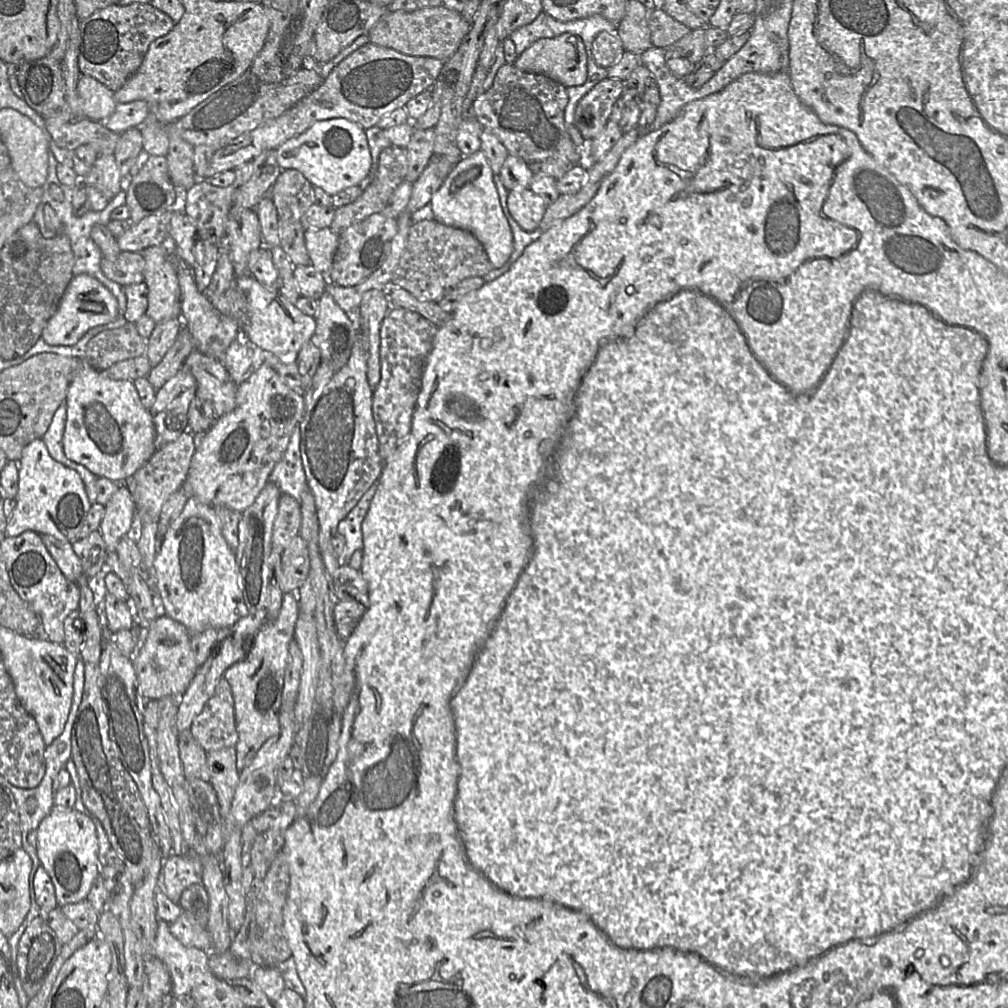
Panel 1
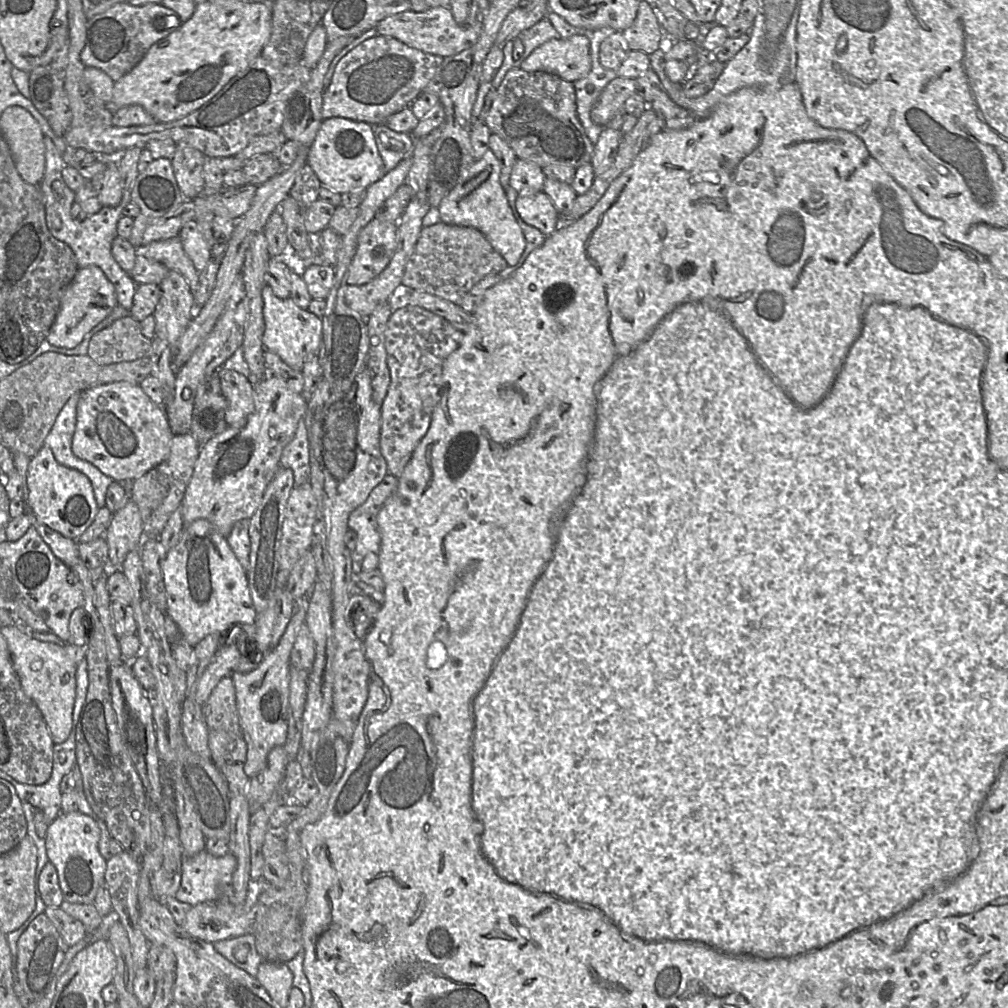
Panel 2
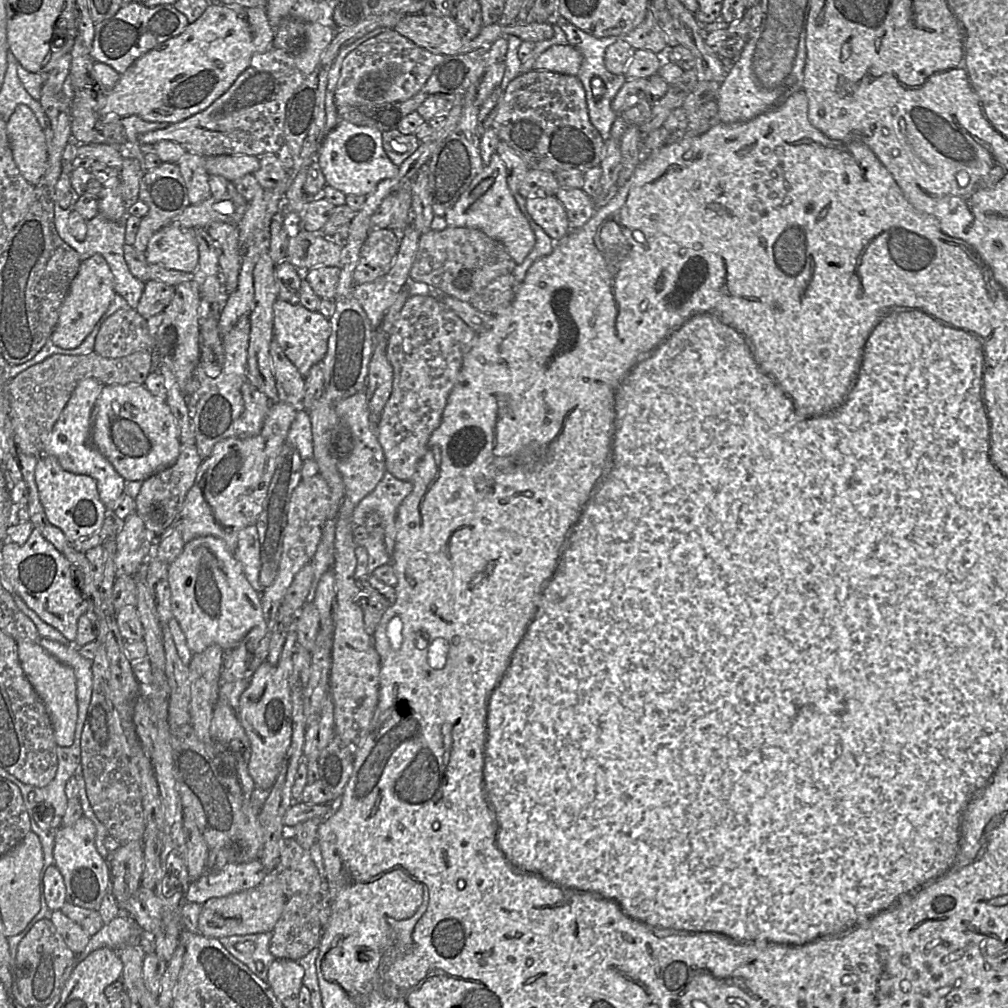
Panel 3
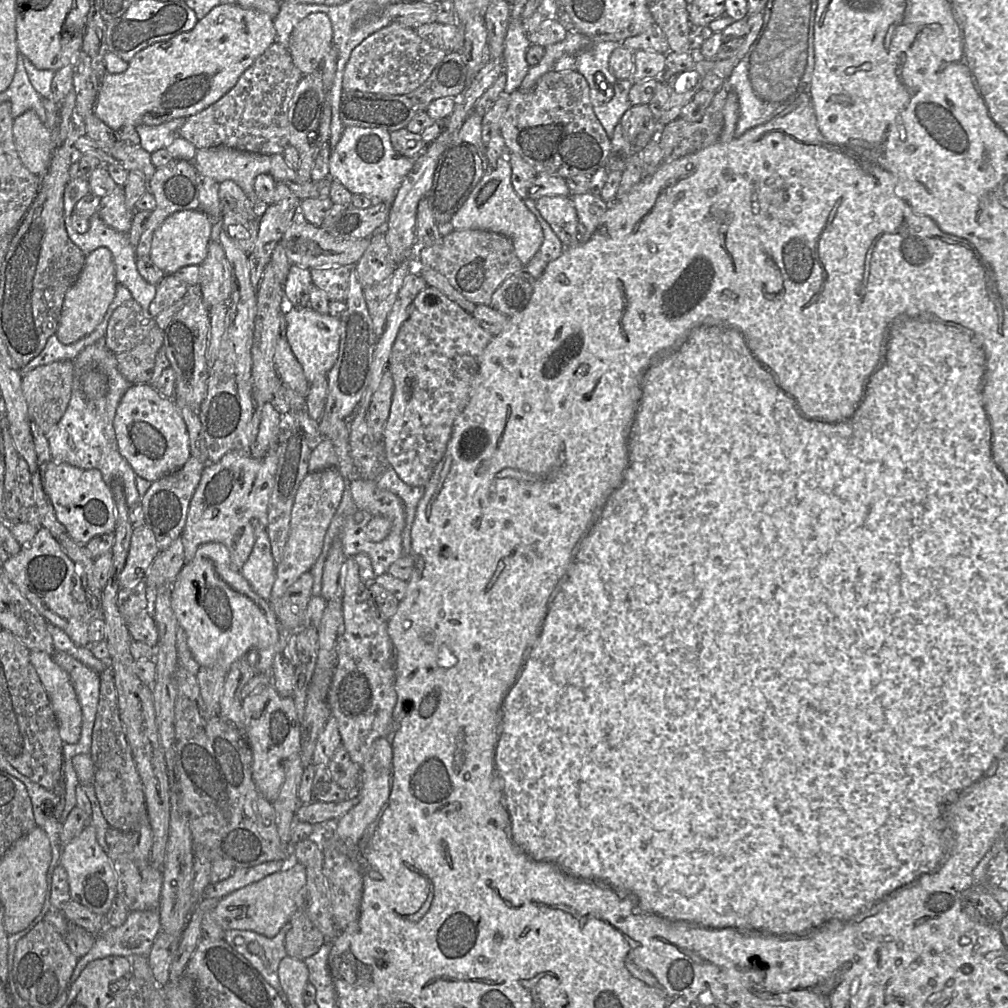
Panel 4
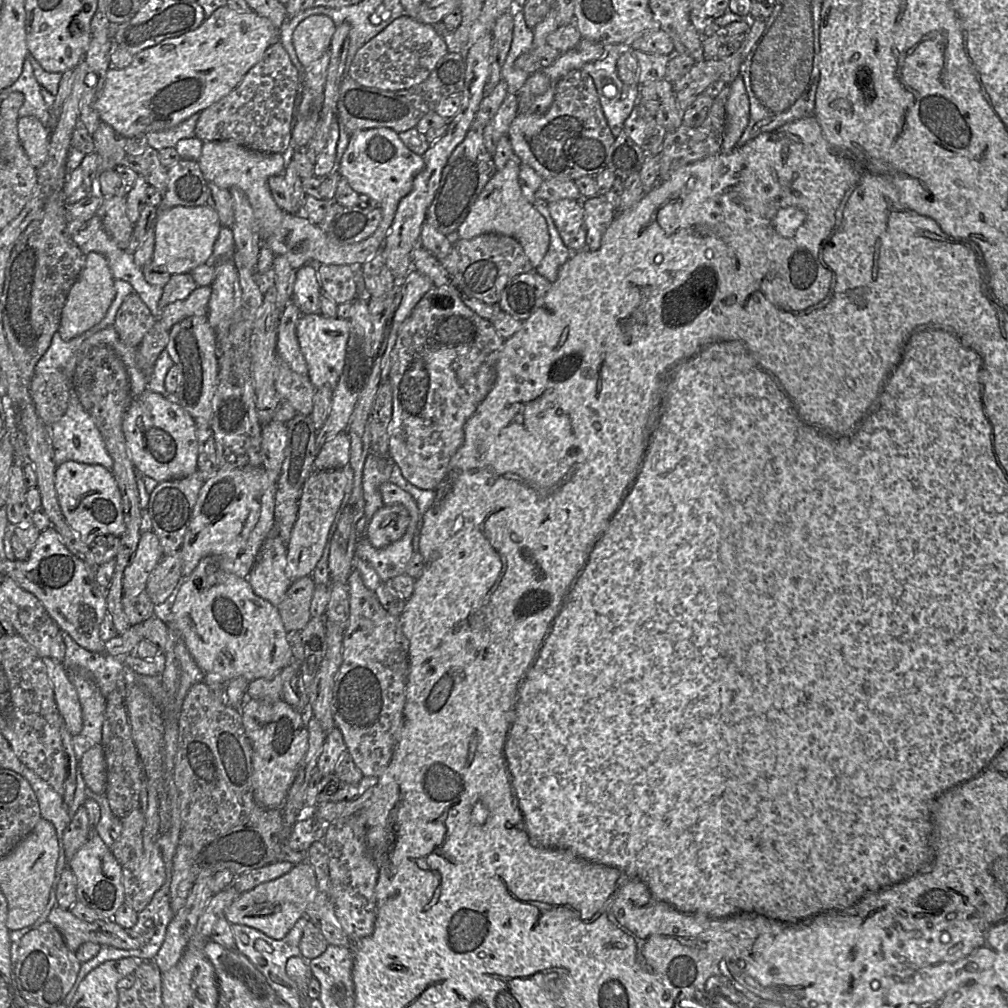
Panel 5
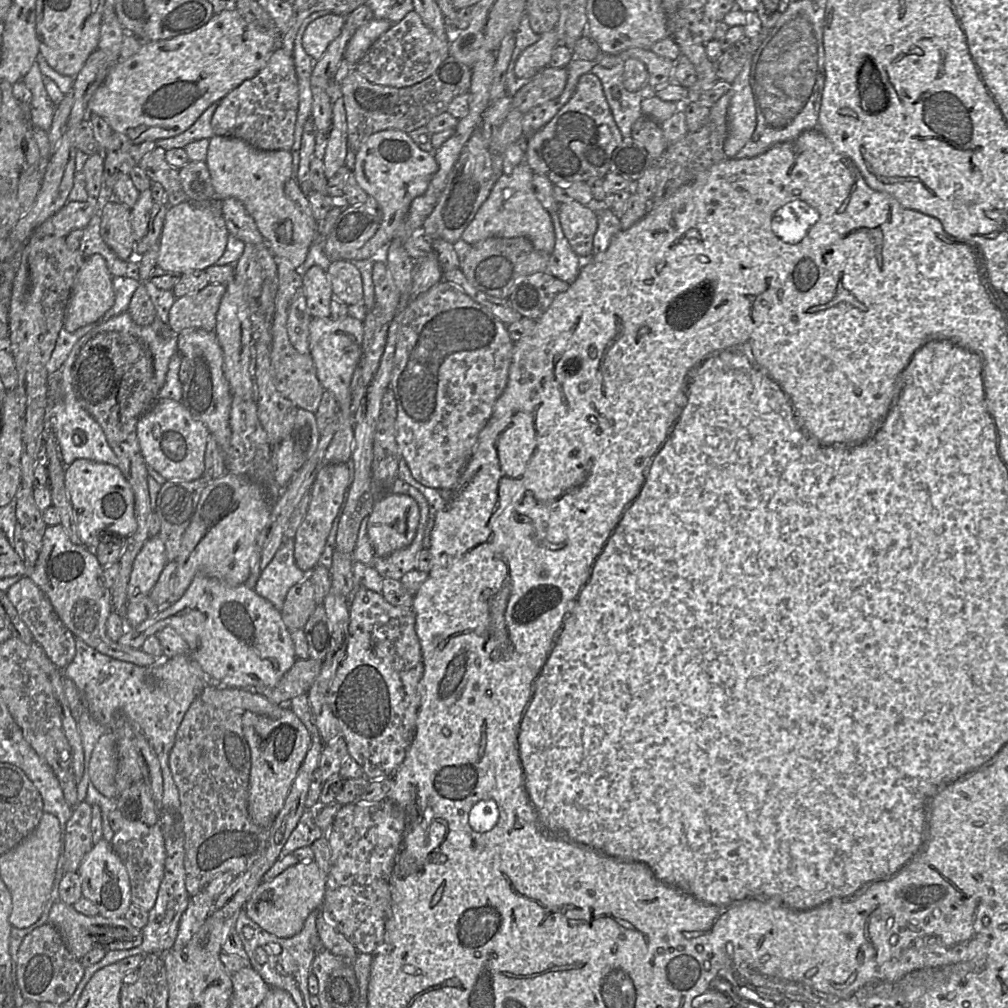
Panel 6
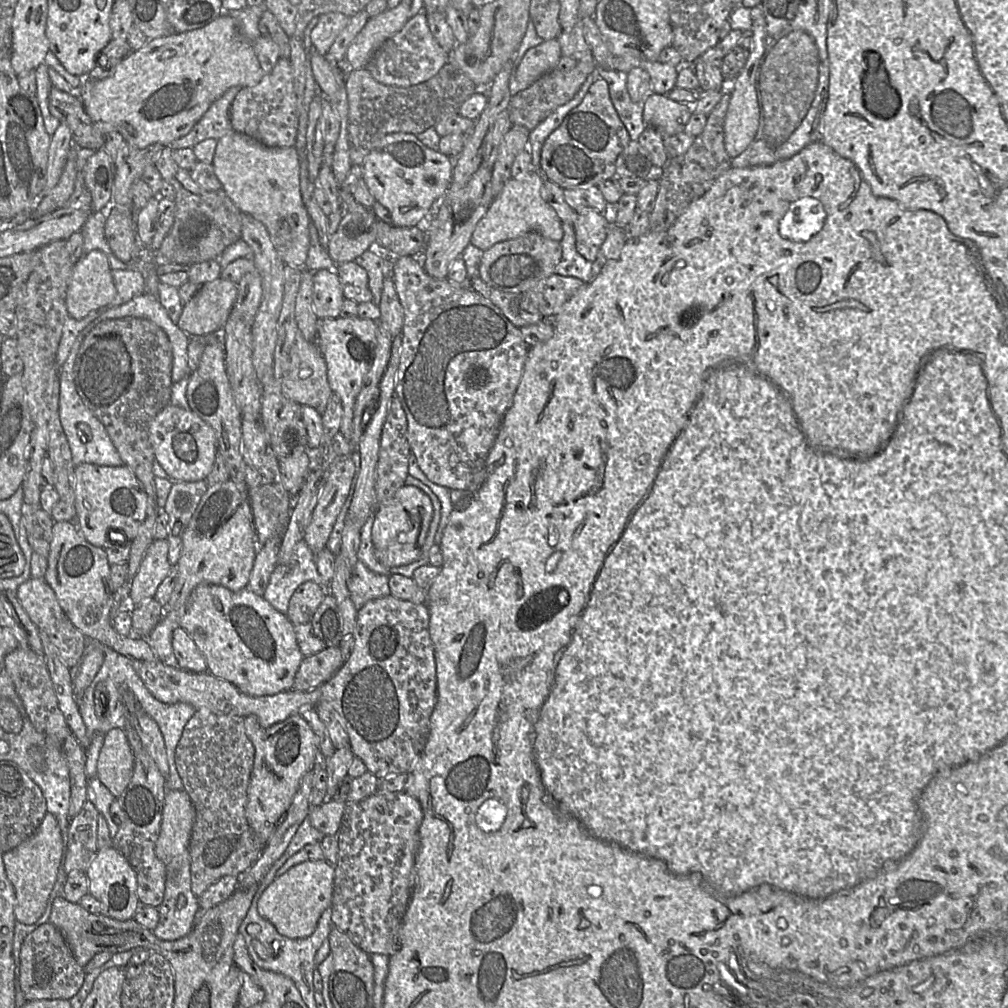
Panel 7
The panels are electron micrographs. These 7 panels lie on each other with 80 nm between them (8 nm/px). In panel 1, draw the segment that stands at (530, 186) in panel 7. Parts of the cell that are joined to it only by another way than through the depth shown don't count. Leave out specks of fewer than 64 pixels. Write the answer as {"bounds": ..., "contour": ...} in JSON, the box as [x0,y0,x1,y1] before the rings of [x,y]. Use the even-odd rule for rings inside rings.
{"bounds":[429,151,513,268],"contour":[[[482,151],[462,157],[434,193],[429,204],[434,220],[472,233],[482,244],[495,268],[501,268],[507,263],[513,252],[513,235],[493,181],[493,171]]]}

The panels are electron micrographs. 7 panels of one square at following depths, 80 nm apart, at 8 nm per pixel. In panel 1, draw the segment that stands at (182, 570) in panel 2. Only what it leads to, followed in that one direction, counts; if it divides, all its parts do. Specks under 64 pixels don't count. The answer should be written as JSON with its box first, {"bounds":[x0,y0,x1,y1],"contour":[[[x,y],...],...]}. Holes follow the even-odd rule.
{"bounds":[153,498,248,635],"contour":[[[188,498],[180,516],[162,538],[153,564],[156,589],[165,614],[181,623],[191,635],[208,628],[232,626],[247,616],[248,609],[239,583],[235,554],[227,544],[212,506]]]}

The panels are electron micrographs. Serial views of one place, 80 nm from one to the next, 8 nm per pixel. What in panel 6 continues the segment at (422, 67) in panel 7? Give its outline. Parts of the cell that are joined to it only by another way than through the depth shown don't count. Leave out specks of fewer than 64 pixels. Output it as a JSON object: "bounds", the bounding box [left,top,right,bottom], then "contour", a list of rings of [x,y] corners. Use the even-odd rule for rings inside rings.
{"bounds":[352,11,449,88],"contour":[[[411,11],[381,35],[352,68],[371,83],[402,88],[427,79],[449,56],[449,36],[437,35],[423,23],[417,12]]]}

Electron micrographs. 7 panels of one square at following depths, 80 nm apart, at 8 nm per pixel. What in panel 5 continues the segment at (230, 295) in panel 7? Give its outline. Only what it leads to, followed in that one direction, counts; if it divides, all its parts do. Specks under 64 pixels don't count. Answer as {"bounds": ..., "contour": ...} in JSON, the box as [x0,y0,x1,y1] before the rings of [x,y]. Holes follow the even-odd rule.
{"bounds":[157,285,211,330],"contour":[[[210,285],[196,288],[187,298],[163,308],[157,320],[161,321],[166,330],[170,330],[173,325],[187,317],[207,315],[211,292]]]}

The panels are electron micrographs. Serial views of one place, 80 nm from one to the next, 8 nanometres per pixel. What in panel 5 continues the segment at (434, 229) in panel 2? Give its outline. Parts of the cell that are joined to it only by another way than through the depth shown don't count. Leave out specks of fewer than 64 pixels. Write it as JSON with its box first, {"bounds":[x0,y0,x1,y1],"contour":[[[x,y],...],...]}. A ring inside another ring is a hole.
{"bounds":[438,233,535,305],"contour":[[[498,233],[459,239],[452,244],[450,253],[438,260],[463,292],[491,305],[498,303],[510,280],[522,273],[535,270],[521,244],[513,237]]]}

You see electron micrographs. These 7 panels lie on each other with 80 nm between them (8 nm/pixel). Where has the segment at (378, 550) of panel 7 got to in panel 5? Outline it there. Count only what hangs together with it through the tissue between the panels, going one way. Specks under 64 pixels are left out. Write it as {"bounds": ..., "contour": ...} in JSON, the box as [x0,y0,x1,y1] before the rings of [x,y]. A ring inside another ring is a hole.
{"bounds":[367,505,410,548],"contour":[[[383,505],[367,527],[367,539],[375,548],[384,548],[400,540],[410,524],[410,514],[403,505]]]}

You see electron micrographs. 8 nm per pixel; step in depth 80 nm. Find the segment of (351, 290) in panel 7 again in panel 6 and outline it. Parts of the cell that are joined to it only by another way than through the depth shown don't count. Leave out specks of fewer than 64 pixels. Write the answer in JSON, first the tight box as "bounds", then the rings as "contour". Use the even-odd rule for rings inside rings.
{"bounds":[325,261,363,305],"contour":[[[331,261],[325,270],[331,282],[334,297],[347,305],[362,303],[363,283],[360,271],[352,261]]]}

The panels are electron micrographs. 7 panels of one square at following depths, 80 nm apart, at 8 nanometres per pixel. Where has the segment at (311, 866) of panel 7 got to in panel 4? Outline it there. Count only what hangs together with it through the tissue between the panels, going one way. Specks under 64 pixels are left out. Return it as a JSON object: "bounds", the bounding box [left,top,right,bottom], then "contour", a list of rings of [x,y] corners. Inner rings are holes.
{"bounds":[213,864,306,938],"contour":[[[302,864],[287,865],[286,869],[275,872],[263,879],[240,888],[219,899],[213,910],[213,918],[225,931],[232,929],[249,930],[269,938],[276,936],[280,929],[285,926],[292,915],[302,908],[304,890],[306,886],[306,869]]]}

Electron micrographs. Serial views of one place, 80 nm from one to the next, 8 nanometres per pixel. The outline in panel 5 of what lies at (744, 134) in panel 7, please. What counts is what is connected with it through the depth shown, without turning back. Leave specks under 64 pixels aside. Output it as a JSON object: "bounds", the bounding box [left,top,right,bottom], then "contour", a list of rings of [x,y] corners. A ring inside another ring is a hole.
{"bounds":[722,75,750,153],"contour":[[[738,75],[730,83],[726,103],[726,123],[722,152],[731,153],[749,123],[750,103],[743,78]]]}

